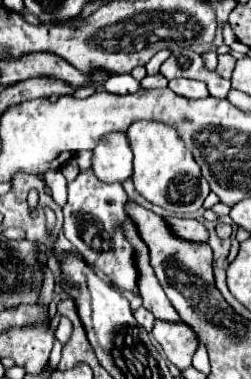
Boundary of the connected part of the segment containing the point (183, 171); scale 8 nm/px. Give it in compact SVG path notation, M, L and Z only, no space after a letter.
M136 121L134 125L130 125L126 135L134 153L132 181L136 191L150 203L170 211L172 215L186 217L198 211L204 199L208 197L210 187L208 181L202 177L194 157L188 153L186 145L178 137L178 133L172 127L158 121Z

